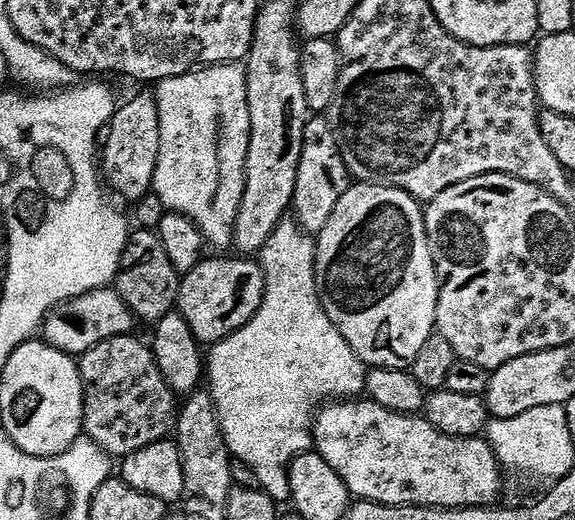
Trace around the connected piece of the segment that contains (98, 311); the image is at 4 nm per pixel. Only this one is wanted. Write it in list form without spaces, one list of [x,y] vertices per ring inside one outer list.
[[[106,287],[64,301],[50,311],[43,322],[43,340],[59,351],[80,355],[94,349],[100,341],[132,334],[133,325],[135,326],[134,315],[118,296],[116,288]]]

